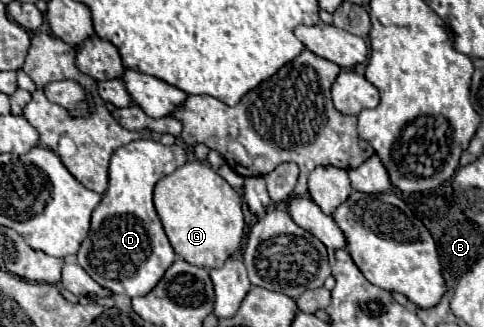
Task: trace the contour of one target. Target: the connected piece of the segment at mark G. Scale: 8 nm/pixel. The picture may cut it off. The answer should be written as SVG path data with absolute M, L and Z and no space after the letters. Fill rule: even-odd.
M205 161L185 163L171 175L165 175L155 185L153 203L173 251L187 263L203 269L219 269L239 249L245 227L241 197Z

